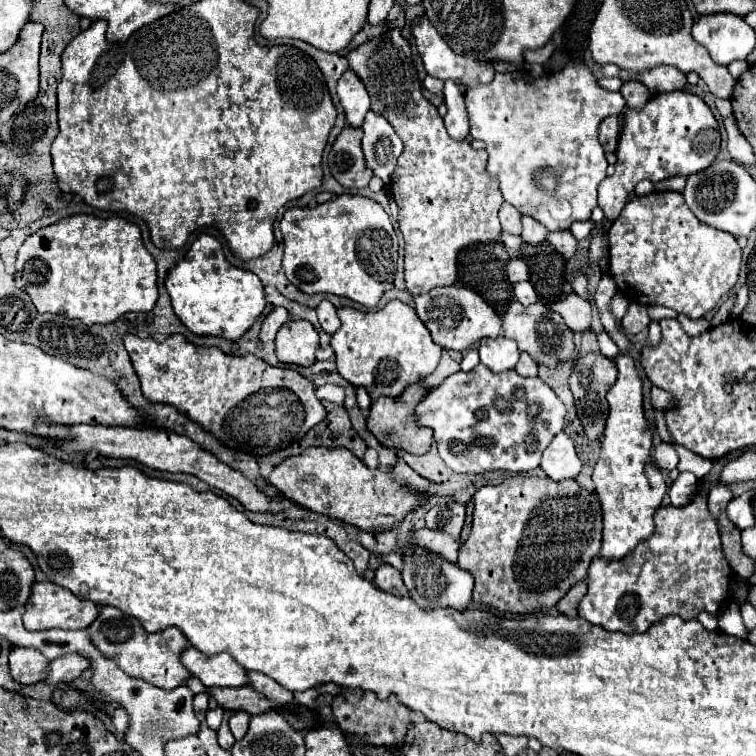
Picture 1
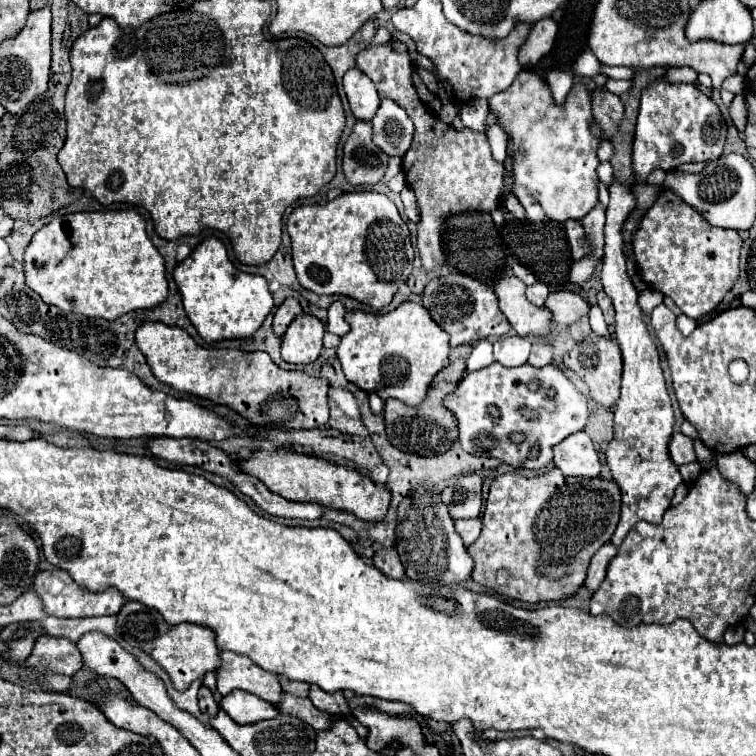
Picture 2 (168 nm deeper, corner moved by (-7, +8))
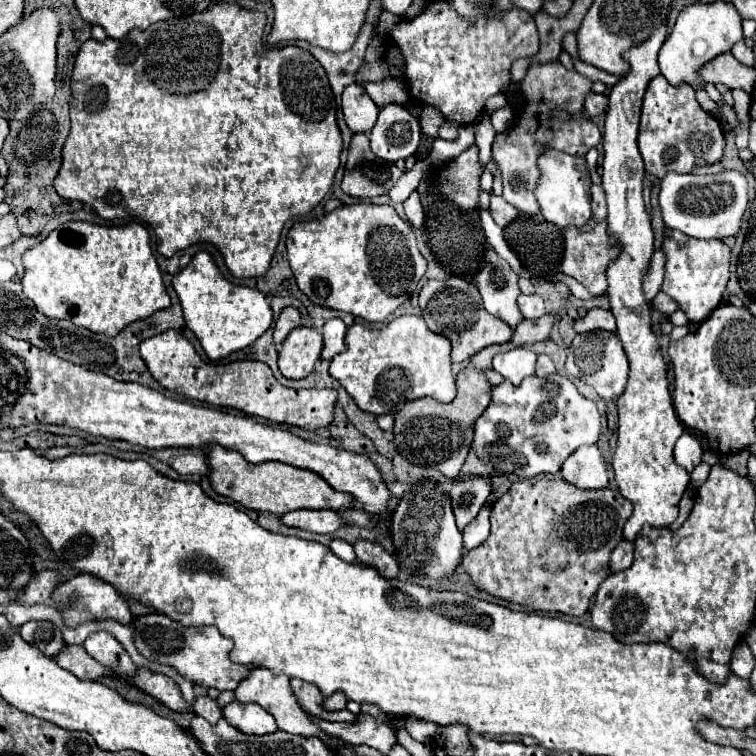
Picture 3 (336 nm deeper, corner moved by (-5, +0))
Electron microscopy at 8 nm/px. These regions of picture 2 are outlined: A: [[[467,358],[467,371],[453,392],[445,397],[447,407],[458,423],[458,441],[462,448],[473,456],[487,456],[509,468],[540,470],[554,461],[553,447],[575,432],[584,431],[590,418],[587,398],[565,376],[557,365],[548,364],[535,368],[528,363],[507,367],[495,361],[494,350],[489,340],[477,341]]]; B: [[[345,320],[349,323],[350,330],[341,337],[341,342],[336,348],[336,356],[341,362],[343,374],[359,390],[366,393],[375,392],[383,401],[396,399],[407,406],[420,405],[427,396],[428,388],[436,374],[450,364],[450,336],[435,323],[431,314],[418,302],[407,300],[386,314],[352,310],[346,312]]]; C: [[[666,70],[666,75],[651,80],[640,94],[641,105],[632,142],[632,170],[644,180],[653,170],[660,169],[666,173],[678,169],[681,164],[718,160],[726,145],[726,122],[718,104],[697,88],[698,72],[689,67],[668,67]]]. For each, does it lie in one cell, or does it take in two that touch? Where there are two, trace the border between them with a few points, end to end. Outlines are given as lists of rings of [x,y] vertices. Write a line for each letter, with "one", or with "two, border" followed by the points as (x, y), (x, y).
A: two, border (495, 362), (493, 361), (481, 369), (467, 371)
B: one
C: two, border (666, 74), (673, 81), (677, 82), (679, 80), (695, 85)

